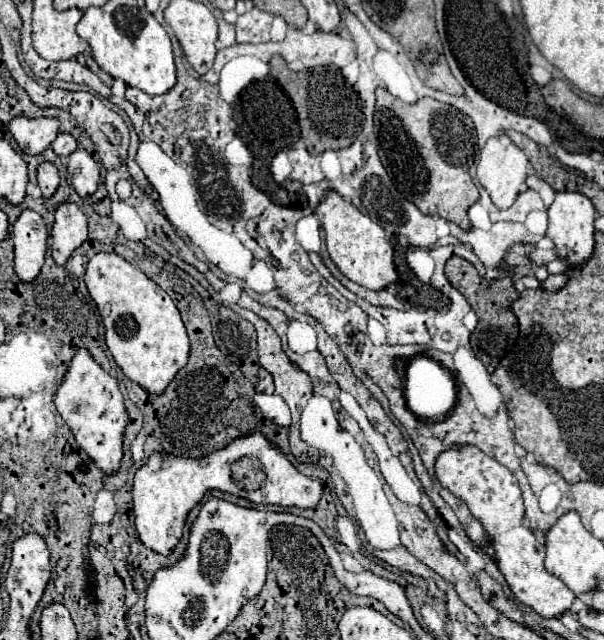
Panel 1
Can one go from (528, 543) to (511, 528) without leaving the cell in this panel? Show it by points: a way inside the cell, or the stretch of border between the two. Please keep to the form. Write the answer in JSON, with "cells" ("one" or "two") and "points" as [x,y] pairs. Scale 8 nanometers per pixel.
{"cells":"one","points":[[522,534]]}

